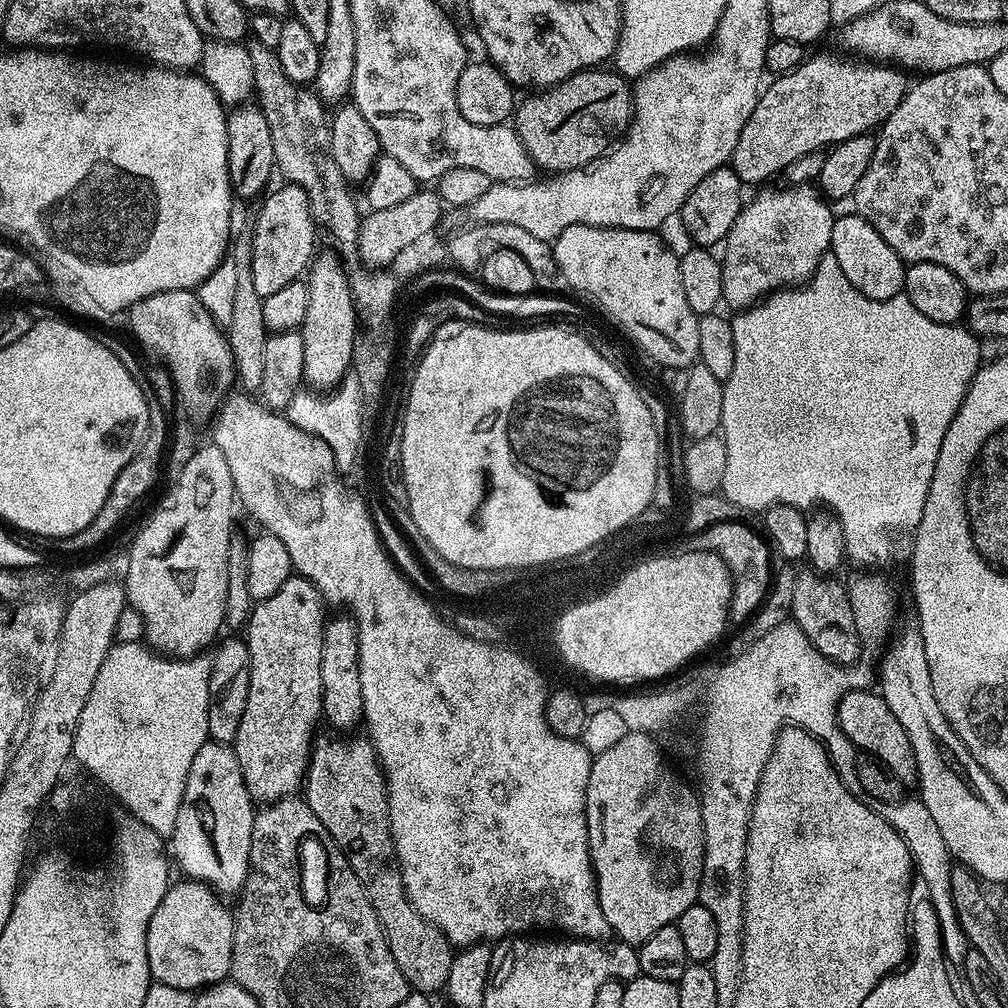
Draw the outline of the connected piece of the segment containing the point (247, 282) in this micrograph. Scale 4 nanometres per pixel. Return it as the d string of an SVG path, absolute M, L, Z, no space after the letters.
M244 234L237 235L230 248L230 258L234 262L237 271L238 283L234 294L233 312L230 314L230 322L226 326L228 344L234 354L236 363L236 378L245 393L259 393L262 386L262 369L266 354L266 342L269 338L266 318L262 318L262 302L264 297L258 294L258 290L252 281L252 237Z

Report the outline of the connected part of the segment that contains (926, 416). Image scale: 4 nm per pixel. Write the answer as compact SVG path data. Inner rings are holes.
M825 254L817 264L813 276L799 287L781 288L765 296L755 306L737 311L731 317L734 330L734 374L723 381L722 418L720 432L726 446L726 474L722 496L732 504L748 512L763 514L774 504L791 504L793 508L808 510L811 504L821 500L829 504L831 515L842 528L844 554L856 564L888 564L896 552L896 543L904 531L914 530L922 518L922 506L926 506L926 494L930 490L930 478L938 462L938 450L942 450L942 438L950 430L954 414L964 404L972 377L982 366L981 341L967 327L934 322L926 318L910 302L906 295L885 300L871 300L852 285L850 278L842 274L838 258Z

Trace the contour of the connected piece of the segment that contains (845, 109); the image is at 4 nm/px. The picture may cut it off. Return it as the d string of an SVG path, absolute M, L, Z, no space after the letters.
M828 52L821 56L809 55L793 72L775 77L771 81L773 84L761 91L754 114L750 114L746 126L742 126L742 135L738 138L738 146L734 146L730 161L734 174L738 174L745 186L760 186L764 184L763 180L771 176L779 177L788 169L790 162L802 158L804 154L831 149L855 136L869 135L879 129L890 114L894 114L898 102L902 102L908 93L910 80L904 77L907 75L891 64L844 56L831 56Z

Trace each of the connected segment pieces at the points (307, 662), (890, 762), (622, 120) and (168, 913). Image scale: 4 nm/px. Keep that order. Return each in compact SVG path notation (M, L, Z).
M293 574L286 582L282 582L282 590L270 594L270 598L259 601L253 607L252 616L246 625L246 639L250 650L250 694L246 698L246 714L242 714L242 722L238 722L238 734L234 741L238 766L242 766L242 778L246 782L246 790L251 794L253 801L271 802L285 800L287 796L297 795L304 783L304 776L308 772L308 762L312 755L314 737L317 735L316 723L322 720L322 638L326 623L326 601L319 590L305 576Z
M855 688L852 692L848 692L838 702L836 717L842 734L846 734L846 738L850 738L852 745L861 753L876 756L881 760L905 789L912 790L917 787L918 762L914 762L914 750L910 746L910 738L902 722L898 722L890 706L886 706L884 697L879 691Z
M607 67L588 68L574 74L557 84L535 94L528 94L524 101L519 101L514 112L514 127L520 136L526 154L530 154L533 164L545 173L569 172L575 168L584 168L591 160L598 160L605 155L628 131L632 123L633 85L615 70Z
M194 880L173 883L147 928L147 962L155 983L194 992L229 977L235 917L217 893Z

